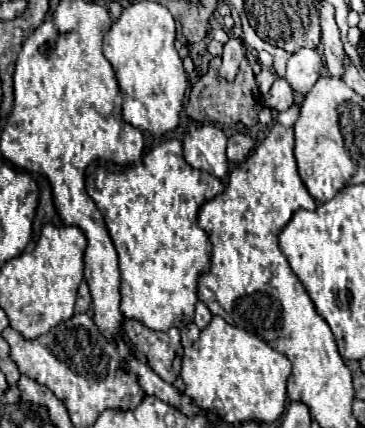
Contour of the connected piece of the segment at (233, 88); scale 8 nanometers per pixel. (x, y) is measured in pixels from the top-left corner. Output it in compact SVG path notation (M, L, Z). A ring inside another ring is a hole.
M217 57L211 59L209 71L193 85L189 101L185 105L185 111L195 121L213 121L213 123L239 123L243 121L247 127L257 125L255 121L255 101L257 101L259 89L251 71L251 65L247 59L241 61L239 75L233 83L221 83L217 81Z

